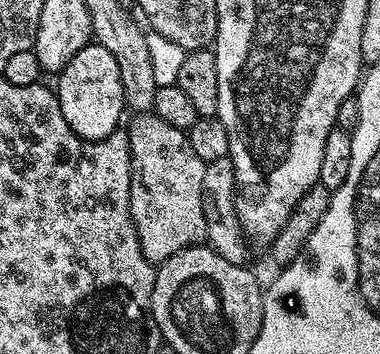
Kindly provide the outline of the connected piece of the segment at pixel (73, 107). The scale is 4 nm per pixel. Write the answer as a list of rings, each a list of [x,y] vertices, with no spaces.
[[[95,43],[82,47],[82,51],[66,63],[57,81],[60,82],[54,85],[54,92],[60,101],[62,115],[66,115],[66,123],[70,123],[78,136],[88,141],[101,141],[121,128],[120,116],[126,113],[122,75],[118,63],[114,63],[114,55],[110,55],[106,47]]]

